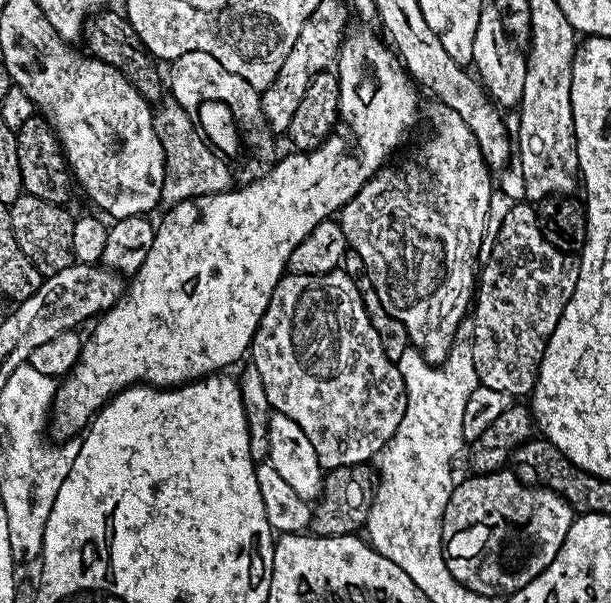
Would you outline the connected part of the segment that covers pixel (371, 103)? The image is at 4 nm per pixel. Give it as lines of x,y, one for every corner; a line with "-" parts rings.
370,28
362,29
366,30
351,29
343,38
336,63
336,73
340,84
340,104
338,105
340,122
343,127
346,125
350,129
350,138
354,142
349,142
341,132
335,132
314,150
290,152
287,158
280,159
271,168
270,174
256,179
255,182
248,183
247,186
240,187
241,185
239,185
237,188
231,188
219,194
205,194
199,198
183,197
183,202
176,203
163,216
162,223
159,221
154,227
152,248
148,248
148,256
144,256
144,264
129,279
122,299
93,323
93,326
95,325
94,331
91,332
90,339
87,337
83,341
80,360
75,363
73,370
61,379
58,394
54,397
52,407
52,426
53,429
55,426
62,433
62,436
74,436
74,433
77,435
79,432
85,431
86,427
90,425
90,419
101,410
103,404
110,401
118,391
125,390
128,386
139,384
159,388
182,386
186,382
197,382
199,378
209,378
217,375
219,372
230,368
226,366
232,365
233,362
239,361
238,363
241,363
247,357
250,341
254,338
256,328
272,300
272,294
276,292
278,282
283,274
287,273
286,262
300,244
300,240
304,240
304,236
308,236
308,232
312,232
312,228
316,228
316,224
333,219
342,207
347,206
356,196
356,192
360,192
362,185
391,161
390,150
396,149
405,140
406,133
418,122
419,87
413,77
407,74
402,59
381,37
378,39
370,31

